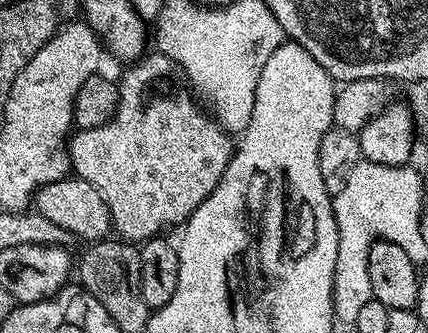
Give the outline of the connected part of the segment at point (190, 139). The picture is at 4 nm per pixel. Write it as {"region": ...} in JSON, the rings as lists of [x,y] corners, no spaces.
{"region":[[[158,52],[151,53],[138,59],[134,64],[128,65],[124,69],[127,71],[124,72],[123,79],[118,79],[119,103],[113,117],[97,128],[89,128],[88,130],[76,129],[69,138],[72,171],[78,177],[84,178],[89,184],[96,186],[101,192],[101,196],[105,196],[105,202],[109,204],[111,212],[114,233],[123,241],[134,244],[142,244],[148,238],[158,238],[164,232],[167,232],[163,230],[171,230],[174,226],[182,227],[187,219],[191,217],[192,212],[211,195],[213,188],[217,188],[217,184],[221,180],[221,176],[225,172],[233,153],[232,135],[224,130],[207,110],[208,115],[195,103],[195,100],[197,101],[196,95],[193,93],[192,87],[179,66],[167,55]]]}

